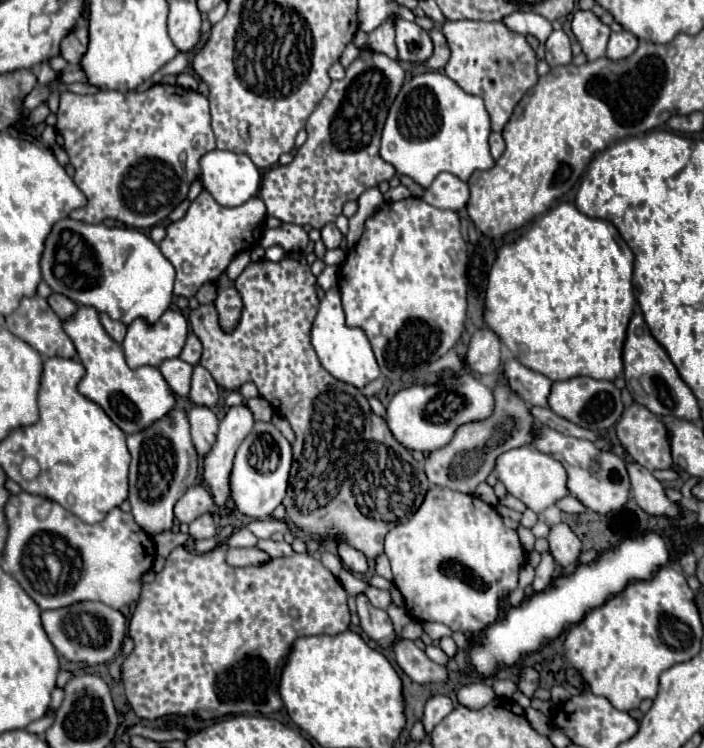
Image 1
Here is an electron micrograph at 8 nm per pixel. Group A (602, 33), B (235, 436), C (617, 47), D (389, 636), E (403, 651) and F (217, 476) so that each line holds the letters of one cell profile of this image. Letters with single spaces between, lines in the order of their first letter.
A
B F
C
D
E

